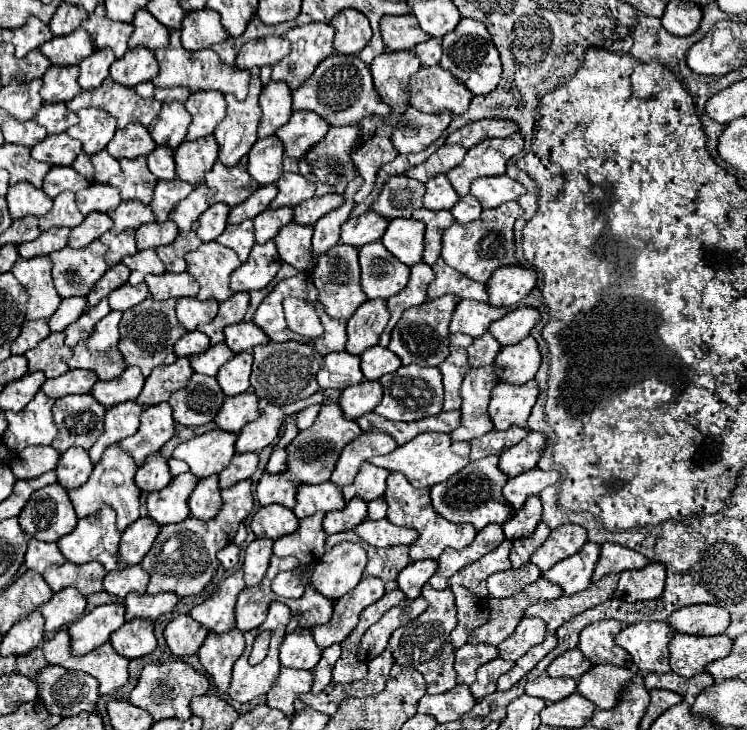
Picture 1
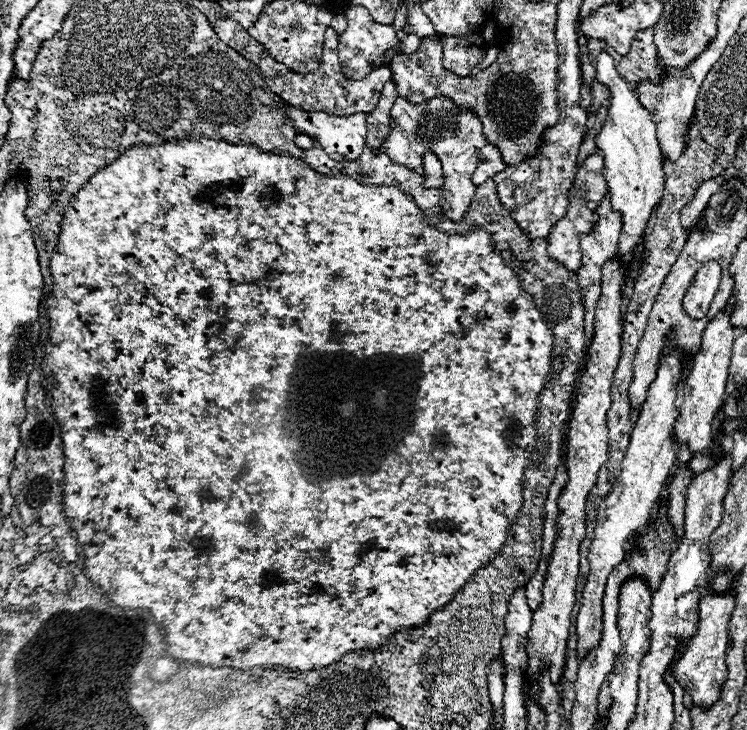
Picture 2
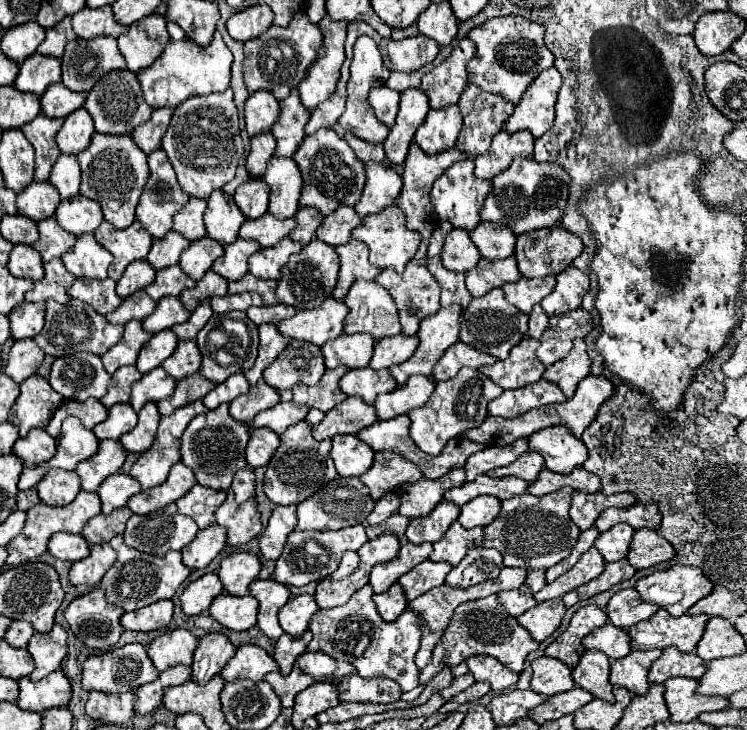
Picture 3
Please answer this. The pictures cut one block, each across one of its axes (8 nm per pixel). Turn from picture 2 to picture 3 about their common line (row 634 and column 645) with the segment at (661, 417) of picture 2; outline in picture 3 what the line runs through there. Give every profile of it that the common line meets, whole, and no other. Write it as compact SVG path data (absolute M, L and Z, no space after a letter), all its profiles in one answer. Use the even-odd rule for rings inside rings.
M692 566L656 570L654 574L636 582L636 590L644 602L656 604L668 610L672 616L682 616L700 598L708 596L712 588L714 584L702 574L702 570Z

